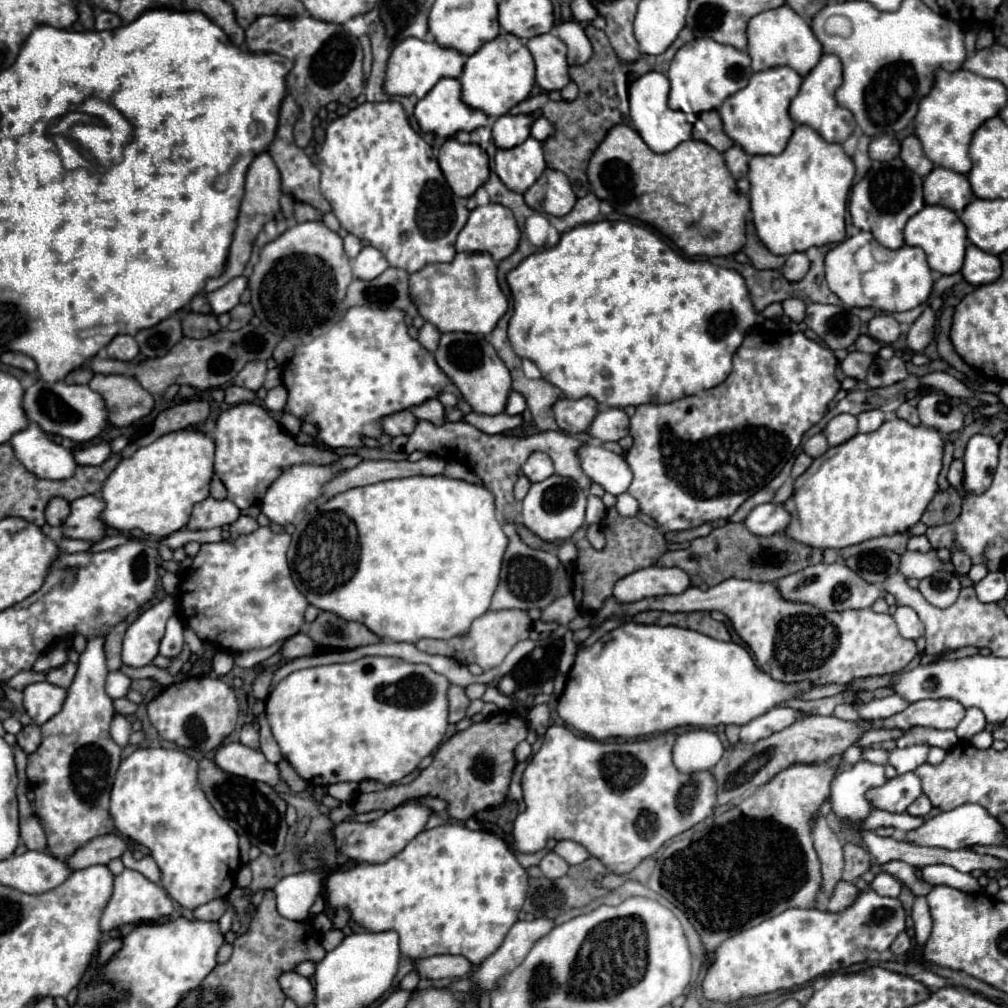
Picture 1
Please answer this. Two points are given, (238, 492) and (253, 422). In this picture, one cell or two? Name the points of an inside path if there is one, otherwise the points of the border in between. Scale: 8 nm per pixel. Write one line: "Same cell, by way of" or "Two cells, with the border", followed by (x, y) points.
Same cell, by way of (246, 481)

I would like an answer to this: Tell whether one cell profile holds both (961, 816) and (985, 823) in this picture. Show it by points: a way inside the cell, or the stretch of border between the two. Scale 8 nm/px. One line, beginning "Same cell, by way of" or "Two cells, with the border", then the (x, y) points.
Same cell, by way of (973, 825)

